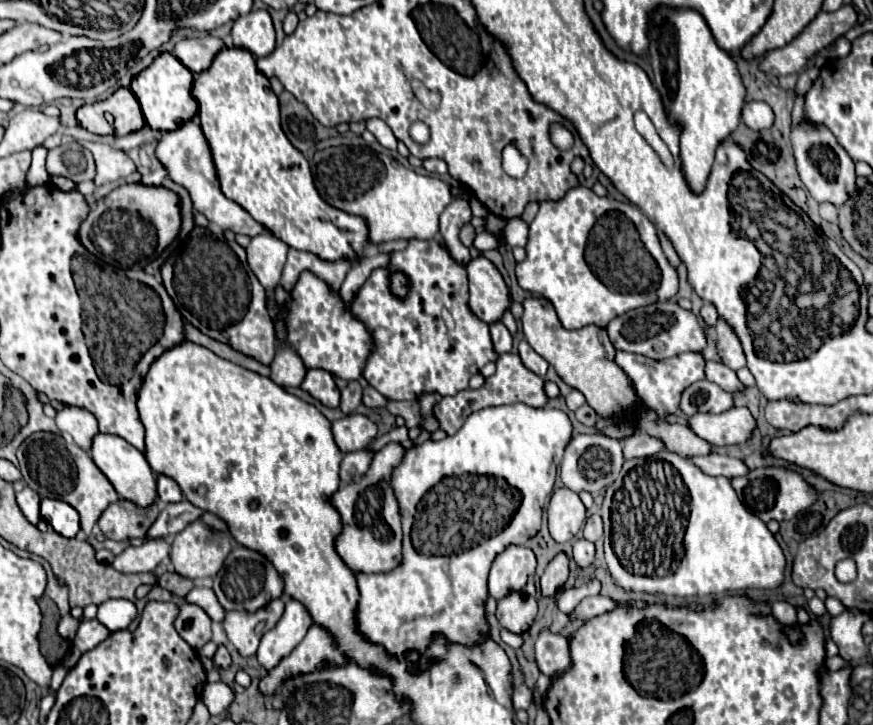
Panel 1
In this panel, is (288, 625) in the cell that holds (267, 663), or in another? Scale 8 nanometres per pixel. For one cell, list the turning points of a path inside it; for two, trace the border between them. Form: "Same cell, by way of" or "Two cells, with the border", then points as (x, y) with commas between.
Same cell, by way of (272, 659)

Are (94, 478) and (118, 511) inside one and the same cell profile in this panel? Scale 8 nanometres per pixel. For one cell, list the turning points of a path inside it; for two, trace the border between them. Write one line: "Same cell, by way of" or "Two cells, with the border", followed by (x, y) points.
Two cells, with the border (97, 528), (101, 514), (103, 514), (103, 512), (113, 502), (119, 500), (120, 497)

